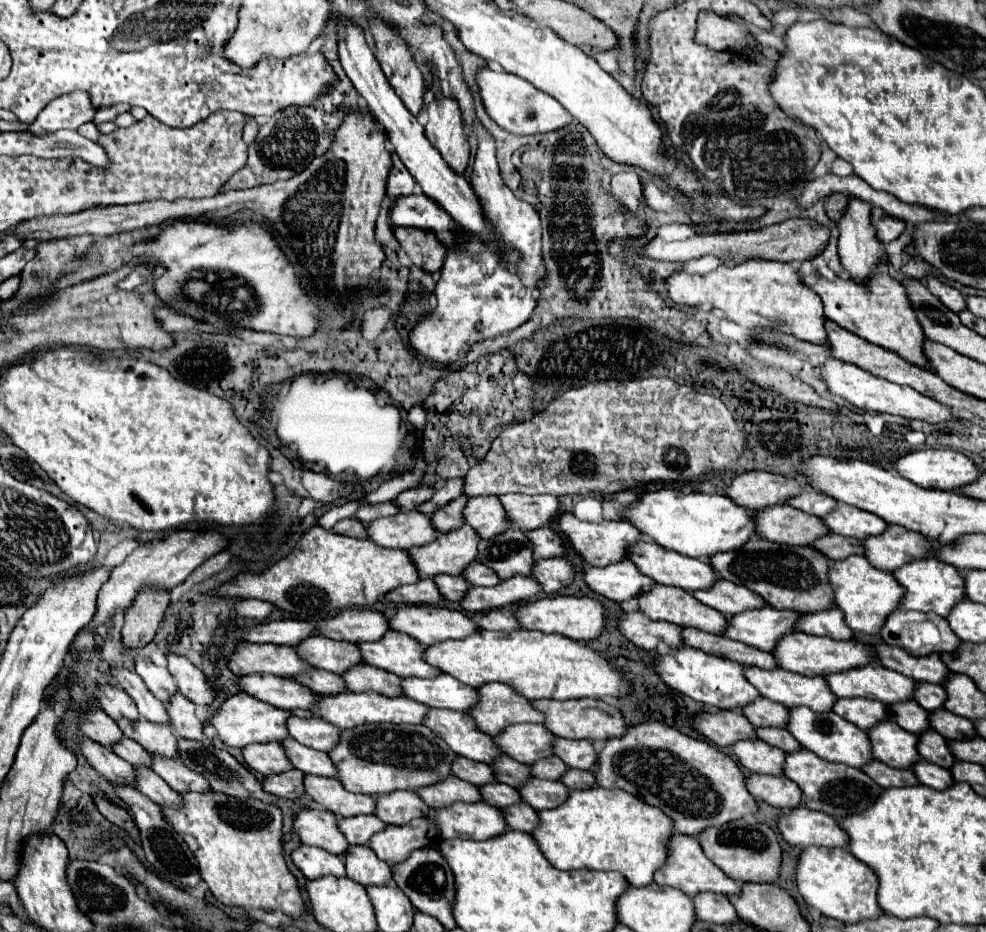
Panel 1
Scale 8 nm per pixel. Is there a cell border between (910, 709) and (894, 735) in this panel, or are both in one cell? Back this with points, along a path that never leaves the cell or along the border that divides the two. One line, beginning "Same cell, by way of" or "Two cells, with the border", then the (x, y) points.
Two cells, with the border (891, 719), (894, 720), (894, 722), (896, 722), (897, 725), (900, 725), (902, 728), (904, 728), (905, 731), (912, 732), (913, 735), (919, 737)

